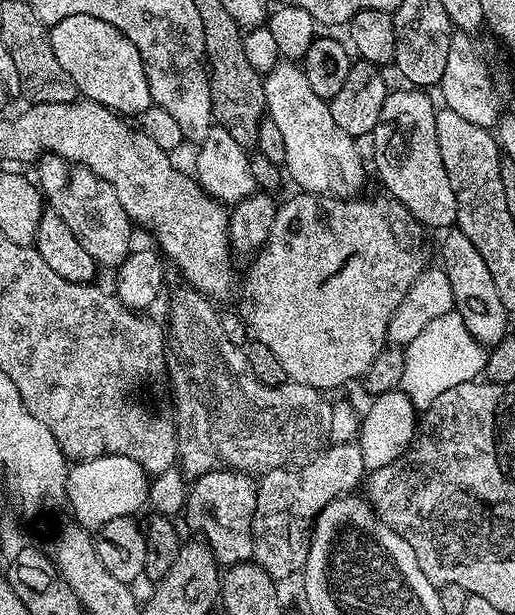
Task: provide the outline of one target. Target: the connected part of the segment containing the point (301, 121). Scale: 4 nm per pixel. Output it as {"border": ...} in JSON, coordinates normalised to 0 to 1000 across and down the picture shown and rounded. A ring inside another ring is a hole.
{"border":[[[542,102],[524,119],[515,119],[513,141],[517,182],[551,223],[553,278],[563,278],[588,314],[635,322],[693,320],[711,293],[711,273],[687,236],[689,223],[645,198],[639,167],[606,153],[606,140],[598,140],[598,127],[590,127],[577,102]]]}

